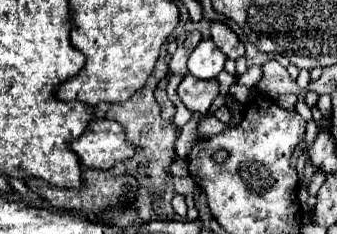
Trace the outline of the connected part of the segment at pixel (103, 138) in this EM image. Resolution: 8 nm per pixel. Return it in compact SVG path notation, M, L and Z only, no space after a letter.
M106 117L96 119L80 139L72 141L72 149L78 153L82 165L92 169L110 169L136 153L120 123Z

